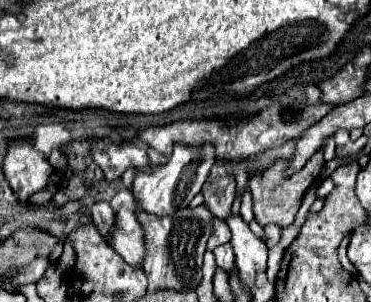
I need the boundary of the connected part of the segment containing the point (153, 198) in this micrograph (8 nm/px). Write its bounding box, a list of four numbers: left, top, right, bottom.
[131,142,215,216]

